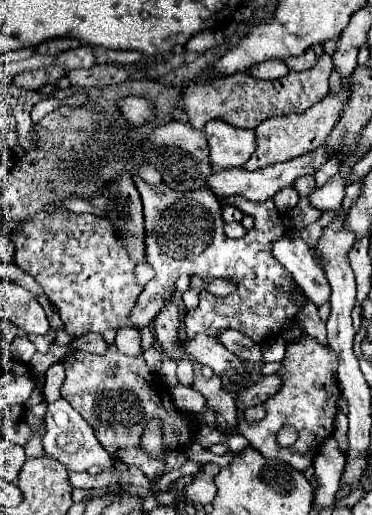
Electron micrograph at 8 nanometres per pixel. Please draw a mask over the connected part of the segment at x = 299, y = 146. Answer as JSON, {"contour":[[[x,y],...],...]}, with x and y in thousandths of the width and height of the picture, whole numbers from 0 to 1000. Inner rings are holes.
{"contour":[[[919,150],[919,169],[914,169],[909,181],[887,177],[866,196],[855,196],[849,204],[823,212],[817,219],[780,219],[780,223],[726,227],[710,239],[699,239],[688,247],[694,285],[688,285],[683,301],[667,309],[667,317],[656,320],[656,328],[683,332],[683,328],[704,328],[704,324],[720,324],[720,320],[737,320],[737,317],[758,317],[758,313],[774,313],[785,305],[806,305],[806,301],[833,297],[839,289],[855,289],[860,282],[871,282],[871,274],[882,270],[892,247],[909,239],[914,219],[930,204],[941,181],[946,181],[941,150]]]}

